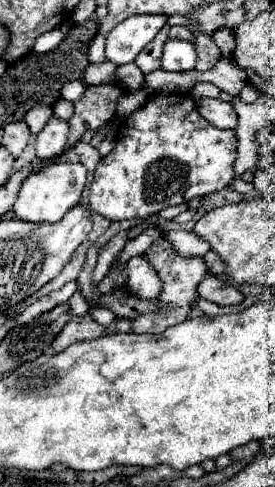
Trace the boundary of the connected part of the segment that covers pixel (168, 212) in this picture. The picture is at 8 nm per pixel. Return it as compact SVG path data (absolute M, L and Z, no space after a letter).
M187 203L165 208L161 212L158 213L159 220L157 220L157 222L167 222L167 220L172 220L175 217L177 217L179 214L186 211L187 208L188 208Z

